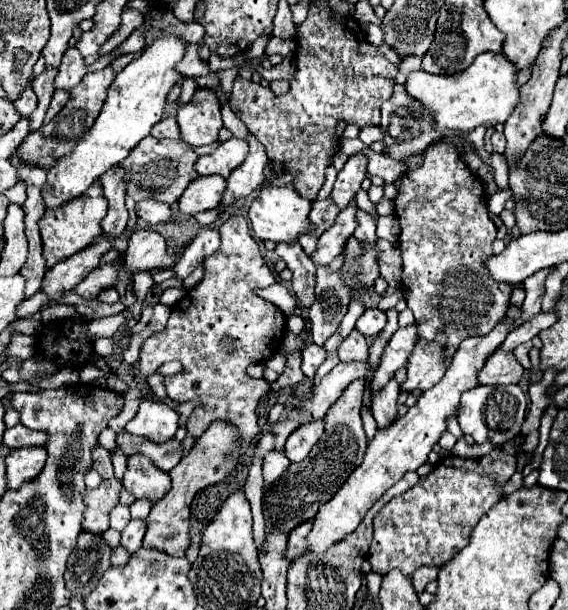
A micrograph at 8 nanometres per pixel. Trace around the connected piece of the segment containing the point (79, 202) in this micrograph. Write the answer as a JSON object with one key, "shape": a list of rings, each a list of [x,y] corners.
{"shape":[[[96,183],[92,185],[92,189],[88,189],[88,193],[84,193],[84,197],[76,197],[76,201],[68,201],[68,205],[62,205],[56,211],[46,213],[38,225],[40,225],[40,237],[42,237],[42,257],[46,259],[46,269],[52,269],[52,265],[56,265],[58,261],[90,247],[100,235],[100,219],[106,213],[106,199],[102,195],[102,185]]]}

